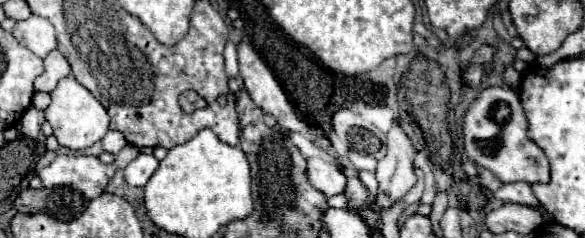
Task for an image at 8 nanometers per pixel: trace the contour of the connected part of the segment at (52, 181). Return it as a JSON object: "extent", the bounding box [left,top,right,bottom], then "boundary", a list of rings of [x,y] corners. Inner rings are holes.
{"extent":[38,145,138,201],"boundary":[[[126,145],[126,147],[116,155],[116,161],[114,161],[114,163],[104,163],[104,161],[100,161],[98,157],[94,157],[94,155],[58,155],[48,167],[44,167],[44,169],[40,171],[38,177],[40,177],[42,185],[48,187],[48,189],[52,189],[52,187],[72,187],[72,189],[80,191],[80,193],[90,201],[90,199],[100,197],[100,195],[106,191],[106,187],[110,185],[114,173],[116,173],[118,169],[124,169],[136,155],[138,155],[138,149],[132,147],[132,145]]]}

